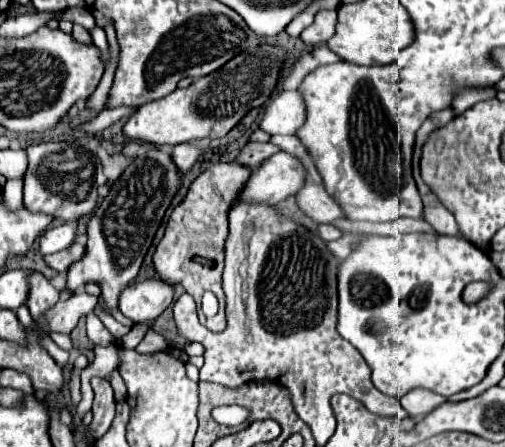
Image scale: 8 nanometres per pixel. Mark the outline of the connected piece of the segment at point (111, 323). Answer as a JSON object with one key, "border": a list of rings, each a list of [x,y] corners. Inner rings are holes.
{"border":[[[97,307],[95,309],[95,313],[99,315],[99,319],[103,321],[103,325],[111,331],[111,335],[115,337],[115,339],[121,339],[127,331],[129,331],[129,327],[125,327],[125,325],[121,325],[121,323],[117,323],[113,317],[109,317],[109,315],[105,315],[103,311],[101,311],[101,307]]]}

